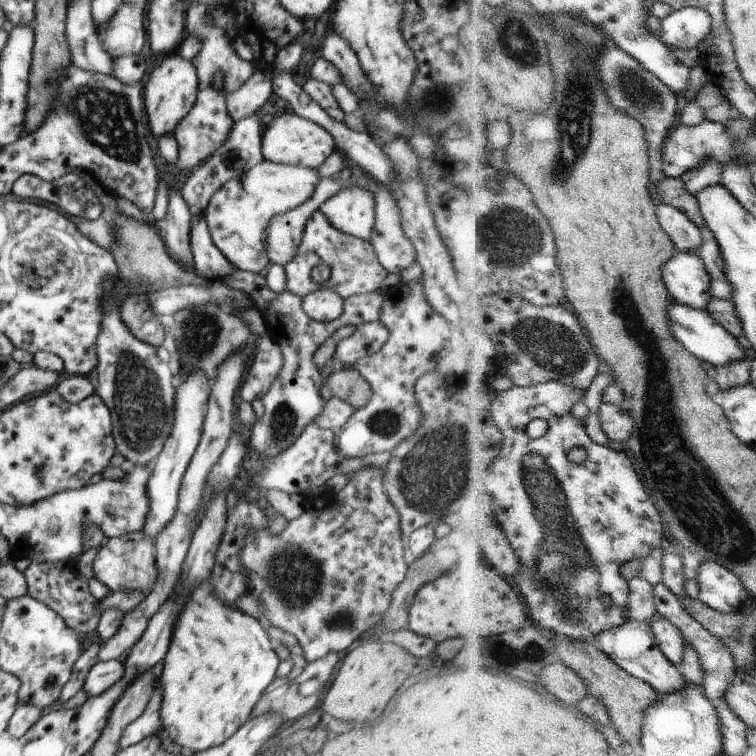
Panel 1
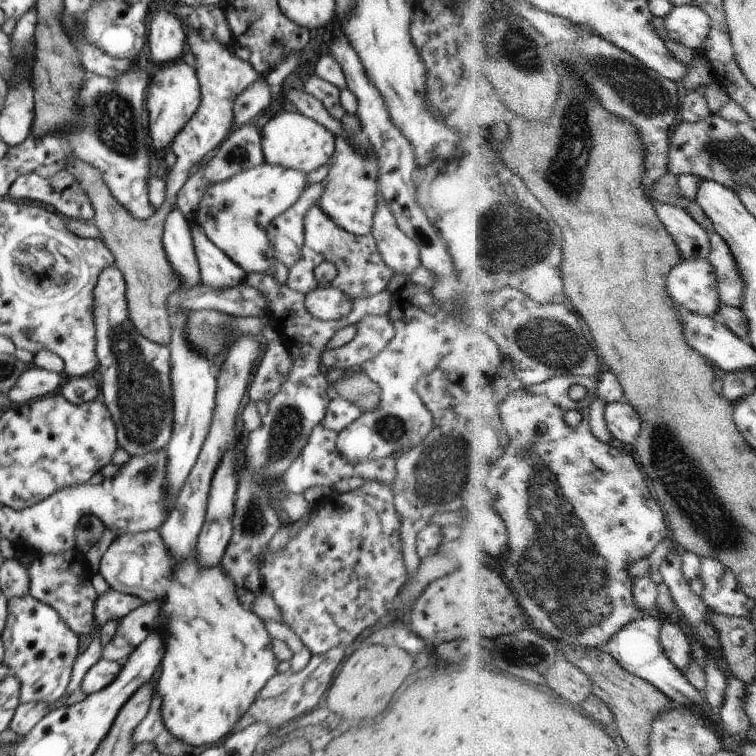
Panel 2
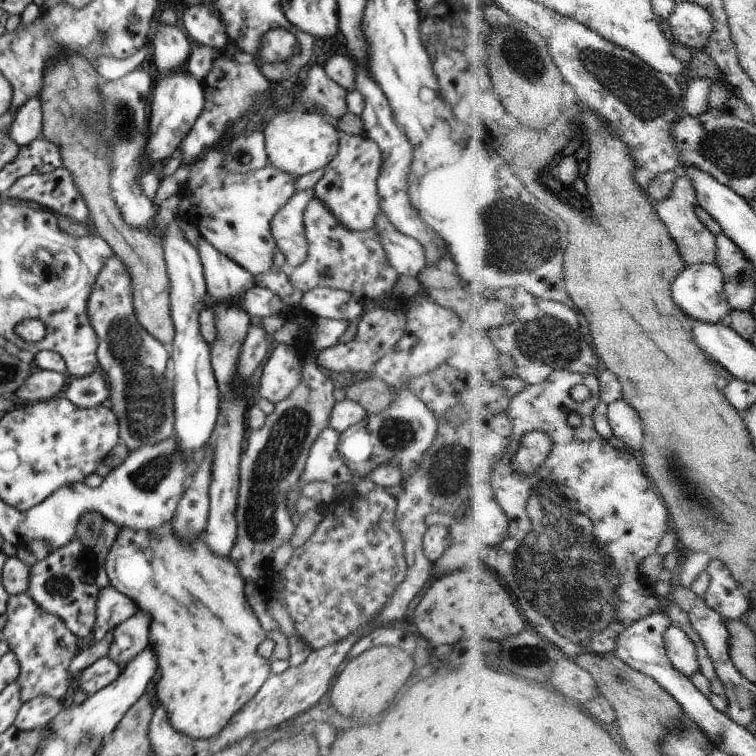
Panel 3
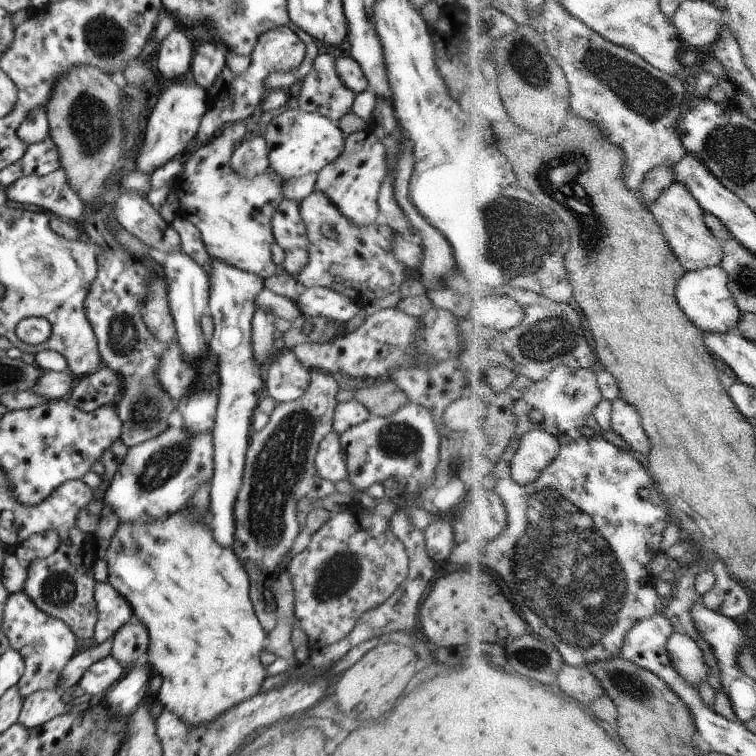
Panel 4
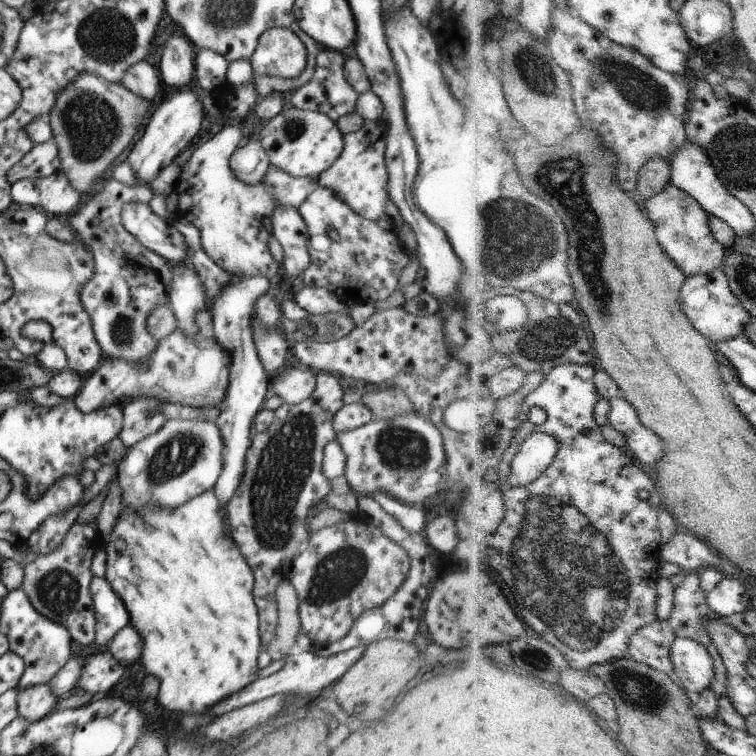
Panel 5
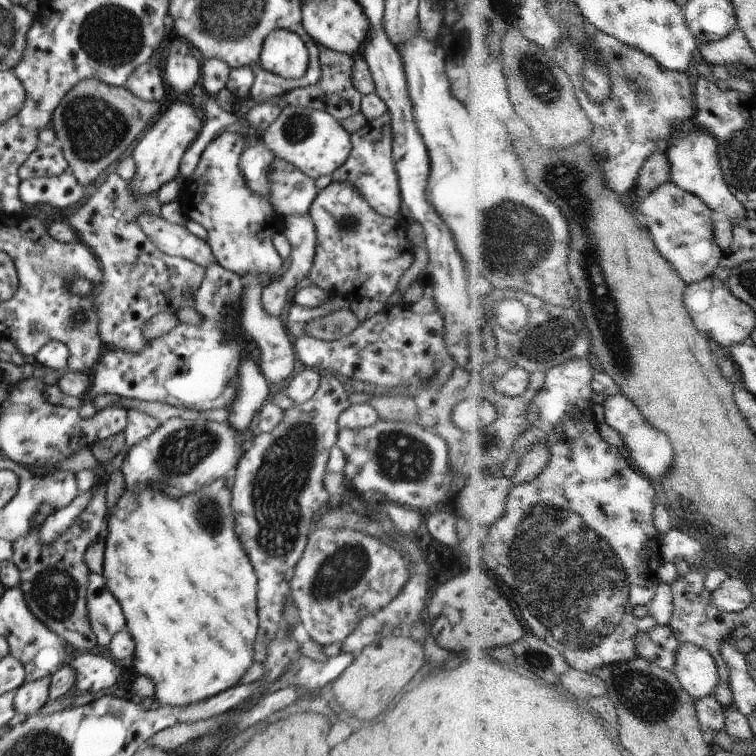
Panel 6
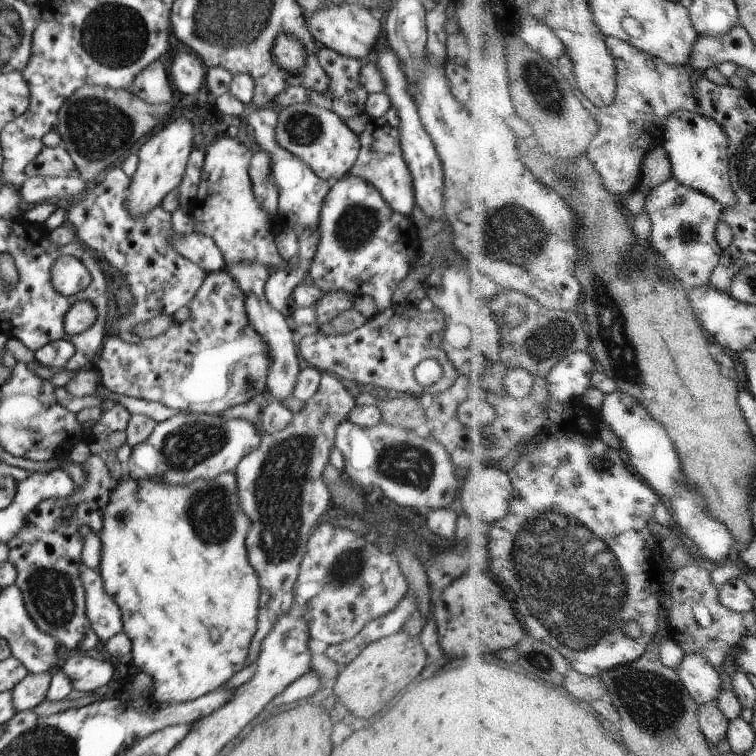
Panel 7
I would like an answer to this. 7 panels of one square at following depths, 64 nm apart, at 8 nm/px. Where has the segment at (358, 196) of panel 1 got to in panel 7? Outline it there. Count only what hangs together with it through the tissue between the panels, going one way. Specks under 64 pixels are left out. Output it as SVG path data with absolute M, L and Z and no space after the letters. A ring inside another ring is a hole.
M391 108L381 117L372 119L361 134L357 135L359 154L354 165L344 176L360 177L374 191L378 192L386 207L394 213L409 215L414 205L411 179L401 156L399 146L399 119Z

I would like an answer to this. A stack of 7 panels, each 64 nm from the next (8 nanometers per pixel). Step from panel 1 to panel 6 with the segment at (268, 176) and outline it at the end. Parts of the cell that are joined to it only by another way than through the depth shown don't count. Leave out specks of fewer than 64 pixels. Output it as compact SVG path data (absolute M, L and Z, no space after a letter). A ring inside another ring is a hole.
M222 131L203 150L198 165L191 176L190 182L182 188L181 204L179 211L184 215L196 220L197 224L207 233L205 242L209 243L215 262L225 270L235 273L242 278L245 275L259 275L264 278L278 278L286 273L286 261L277 254L273 246L273 237L277 234L275 230L269 229L269 224L274 216L274 208L268 199L254 193L245 182L238 169L239 156L246 148L247 136L242 138L234 132Z

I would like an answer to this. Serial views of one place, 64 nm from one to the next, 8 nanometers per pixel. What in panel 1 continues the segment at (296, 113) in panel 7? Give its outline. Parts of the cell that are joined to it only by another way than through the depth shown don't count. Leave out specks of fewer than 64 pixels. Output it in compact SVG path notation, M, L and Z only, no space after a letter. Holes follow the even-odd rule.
M296 113L276 116L263 128L261 152L264 160L273 163L303 166L316 170L326 162L326 158L336 148L335 138L327 130L324 130L318 123L302 118Z

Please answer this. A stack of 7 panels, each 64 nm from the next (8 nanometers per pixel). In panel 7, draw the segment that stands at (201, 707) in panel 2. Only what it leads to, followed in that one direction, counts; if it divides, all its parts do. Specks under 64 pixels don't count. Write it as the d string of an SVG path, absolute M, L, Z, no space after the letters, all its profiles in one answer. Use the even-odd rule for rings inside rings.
M223 473L210 481L199 479L190 485L170 485L159 481L134 481L128 478L112 488L108 505L103 515L102 528L98 532L100 538L99 573L103 580L104 592L114 599L122 613L124 632L132 643L131 653L138 670L152 674L154 680L154 700L164 702L186 702L190 698L200 698L216 688L222 688L226 680L230 680L236 672L246 666L246 658L250 650L250 642L256 634L258 622L260 588L258 577L250 562L246 548L246 534L252 524L239 508L235 474Z

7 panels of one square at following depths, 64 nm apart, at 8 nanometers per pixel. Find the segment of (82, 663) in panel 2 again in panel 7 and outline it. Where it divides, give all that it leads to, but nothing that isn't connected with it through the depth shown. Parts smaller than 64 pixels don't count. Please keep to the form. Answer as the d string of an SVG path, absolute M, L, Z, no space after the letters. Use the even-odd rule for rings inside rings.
M80 564L78 576L85 590L86 616L92 630L99 640L108 642L112 636L124 630L122 613L118 604L104 592L104 585L99 571Z

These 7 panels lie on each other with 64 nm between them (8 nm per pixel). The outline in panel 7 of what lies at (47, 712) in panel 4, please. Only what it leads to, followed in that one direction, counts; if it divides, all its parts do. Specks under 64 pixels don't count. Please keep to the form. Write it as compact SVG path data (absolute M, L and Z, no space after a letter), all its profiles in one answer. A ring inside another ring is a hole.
M52 671L38 674L29 672L12 688L12 700L16 712L30 711L46 699L52 675Z

